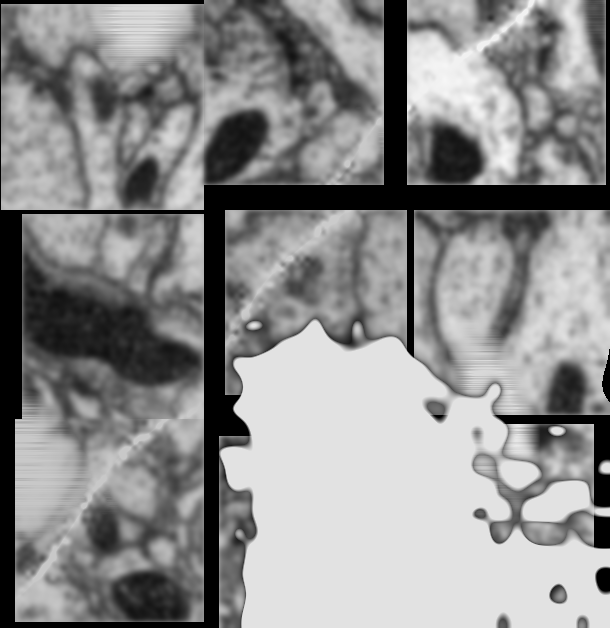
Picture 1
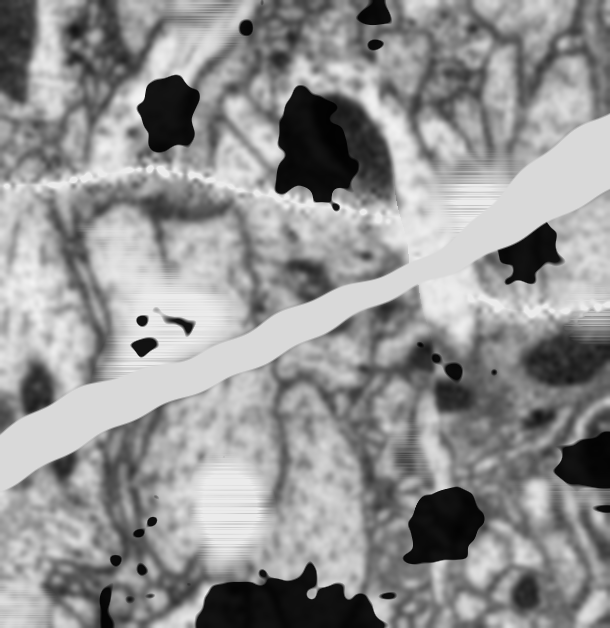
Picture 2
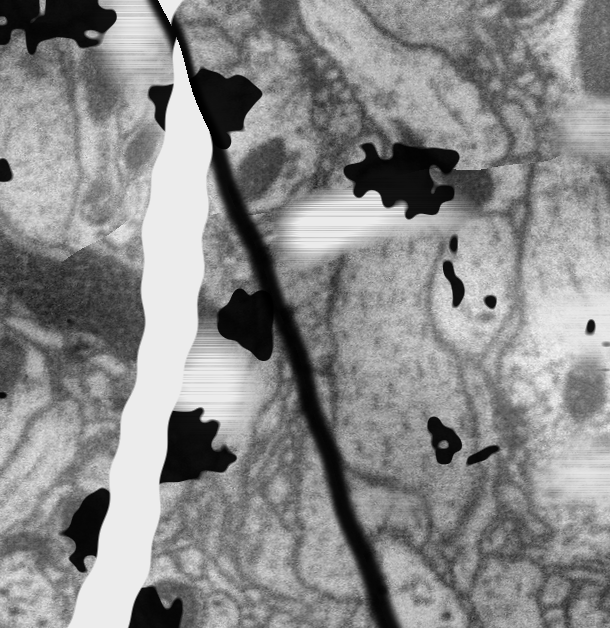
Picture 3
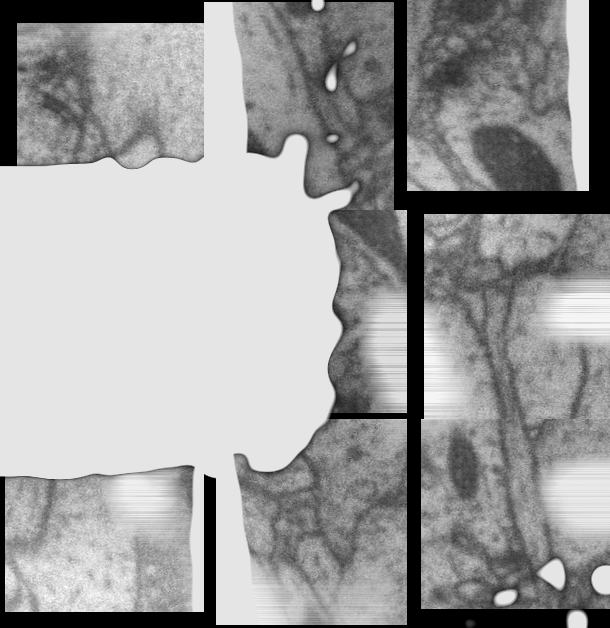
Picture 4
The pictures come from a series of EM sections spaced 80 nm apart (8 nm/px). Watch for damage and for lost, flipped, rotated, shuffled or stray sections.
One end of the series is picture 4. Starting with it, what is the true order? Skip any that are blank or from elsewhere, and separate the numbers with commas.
4, 2, 1, 3

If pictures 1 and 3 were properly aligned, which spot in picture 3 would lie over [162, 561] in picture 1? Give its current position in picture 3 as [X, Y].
[187, 574]

